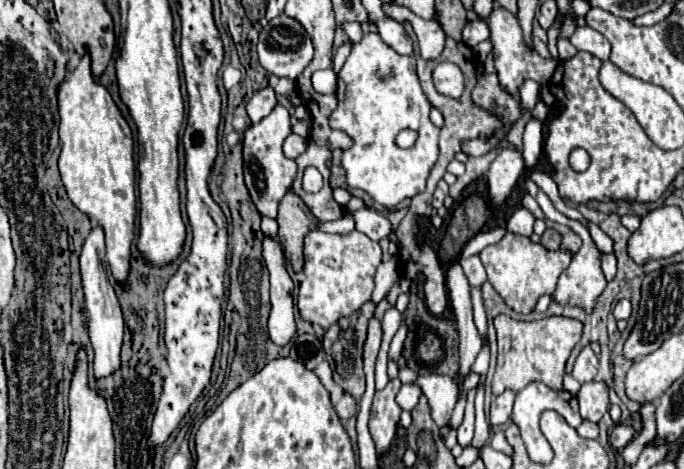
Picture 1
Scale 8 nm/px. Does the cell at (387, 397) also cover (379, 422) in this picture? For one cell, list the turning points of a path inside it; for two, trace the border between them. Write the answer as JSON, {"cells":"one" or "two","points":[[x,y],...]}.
{"cells":"one","points":[[388,411]]}

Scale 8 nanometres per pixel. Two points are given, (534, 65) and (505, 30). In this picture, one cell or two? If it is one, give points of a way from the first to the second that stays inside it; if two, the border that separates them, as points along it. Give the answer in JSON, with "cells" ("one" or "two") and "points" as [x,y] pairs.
{"cells":"one","points":[[519,50]]}

